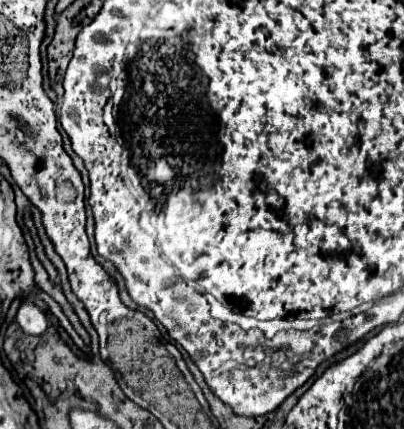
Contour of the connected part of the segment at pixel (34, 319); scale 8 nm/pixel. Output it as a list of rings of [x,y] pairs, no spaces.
[[[22,303],[22,307],[18,309],[18,315],[16,315],[16,323],[20,325],[20,329],[26,335],[42,335],[48,327],[44,313],[30,303]]]

